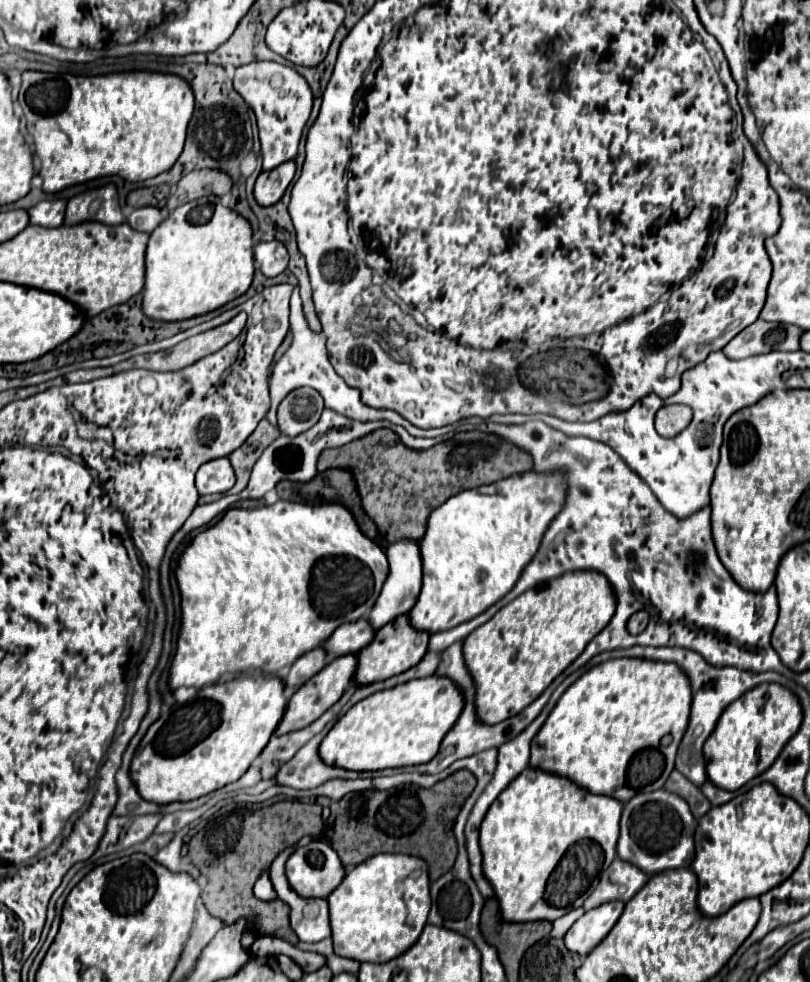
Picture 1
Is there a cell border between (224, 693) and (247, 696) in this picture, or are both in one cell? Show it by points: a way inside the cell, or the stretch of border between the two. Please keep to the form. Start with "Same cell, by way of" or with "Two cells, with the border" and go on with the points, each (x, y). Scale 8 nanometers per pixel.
Same cell, by way of (235, 696)

